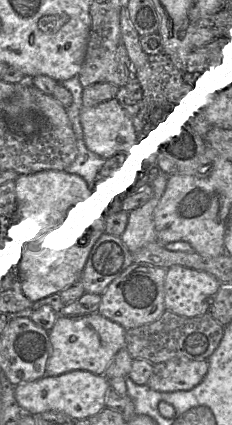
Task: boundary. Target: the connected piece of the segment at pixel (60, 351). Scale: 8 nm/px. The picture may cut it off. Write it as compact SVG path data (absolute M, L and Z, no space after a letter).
M97 312L78 316L57 315L49 330L50 355L45 376L58 376L73 370L86 370L96 375L104 375L115 354L125 348L125 331L121 325Z

